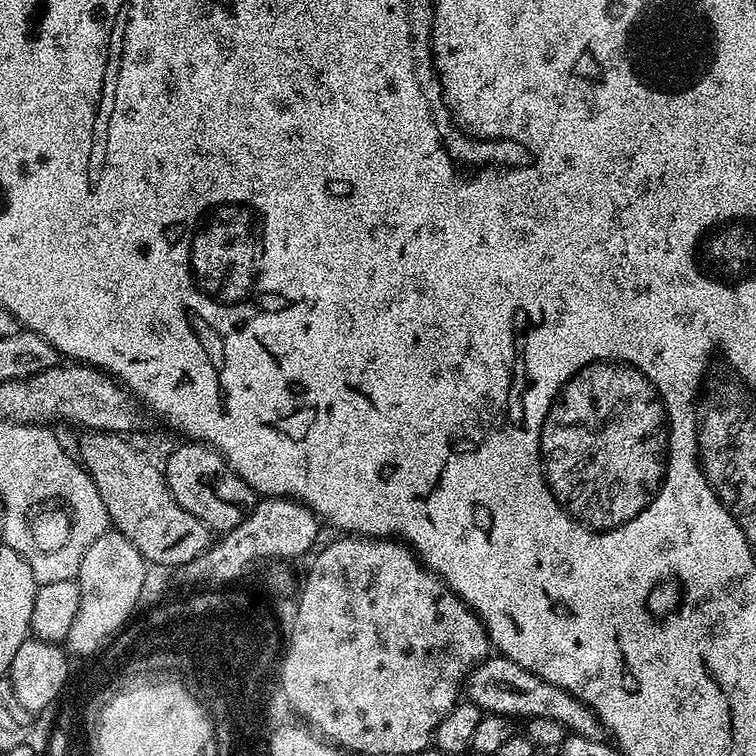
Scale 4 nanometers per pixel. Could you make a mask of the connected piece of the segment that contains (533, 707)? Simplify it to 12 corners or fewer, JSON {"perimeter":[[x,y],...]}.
{"perimeter":[[489,655],[466,677],[481,713],[550,718],[604,740],[590,706],[518,662]]}

